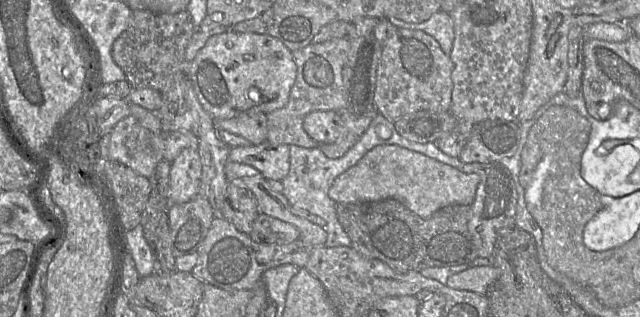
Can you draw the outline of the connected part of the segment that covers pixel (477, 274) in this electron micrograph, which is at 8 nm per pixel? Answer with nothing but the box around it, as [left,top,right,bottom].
[446,266,497,295]

